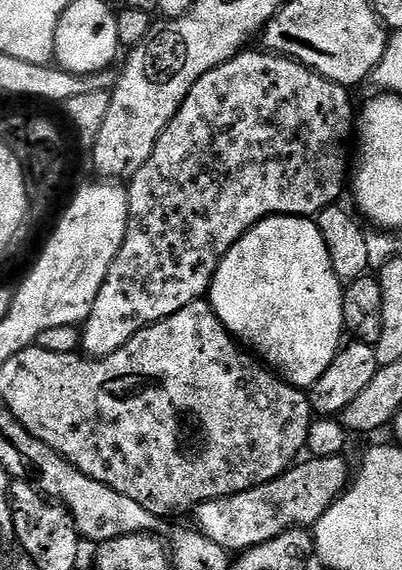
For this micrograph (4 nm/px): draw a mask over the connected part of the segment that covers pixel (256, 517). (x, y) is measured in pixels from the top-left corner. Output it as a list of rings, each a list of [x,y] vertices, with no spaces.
[[[343,455],[330,458],[312,456],[308,461],[297,462],[278,478],[262,486],[254,486],[233,496],[223,496],[202,502],[194,510],[196,531],[206,534],[210,542],[218,542],[230,554],[239,554],[292,528],[307,529],[326,514],[333,502],[350,484],[350,468]]]

